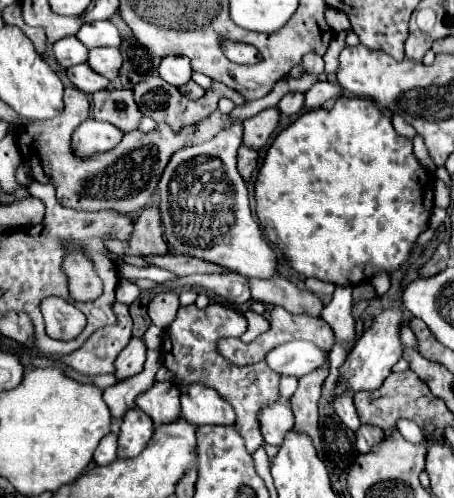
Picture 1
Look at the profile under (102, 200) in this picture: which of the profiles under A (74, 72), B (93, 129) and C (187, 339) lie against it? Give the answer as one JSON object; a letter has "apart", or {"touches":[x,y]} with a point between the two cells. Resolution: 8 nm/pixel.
{"A":{"touches":[78,88]},"B":{"touches":[96,154]},"C":"apart"}

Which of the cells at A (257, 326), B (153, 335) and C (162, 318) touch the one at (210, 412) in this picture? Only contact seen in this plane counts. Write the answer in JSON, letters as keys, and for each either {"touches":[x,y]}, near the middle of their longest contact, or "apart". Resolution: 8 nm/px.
{"A":"apart","B":"apart","C":"apart"}

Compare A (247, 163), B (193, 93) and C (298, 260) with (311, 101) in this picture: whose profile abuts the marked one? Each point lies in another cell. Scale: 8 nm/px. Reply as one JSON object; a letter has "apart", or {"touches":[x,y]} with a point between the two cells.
{"A":"apart","B":"apart","C":{"touches":[312,109]}}

